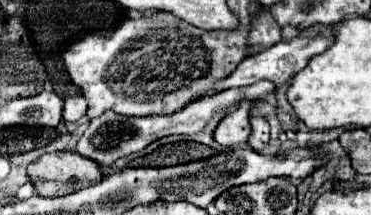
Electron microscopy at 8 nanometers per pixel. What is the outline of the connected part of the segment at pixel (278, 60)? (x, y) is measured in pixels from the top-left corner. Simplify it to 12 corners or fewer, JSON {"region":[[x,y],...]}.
{"region":[[334,35],[280,41],[246,57],[214,87],[290,81]]}

